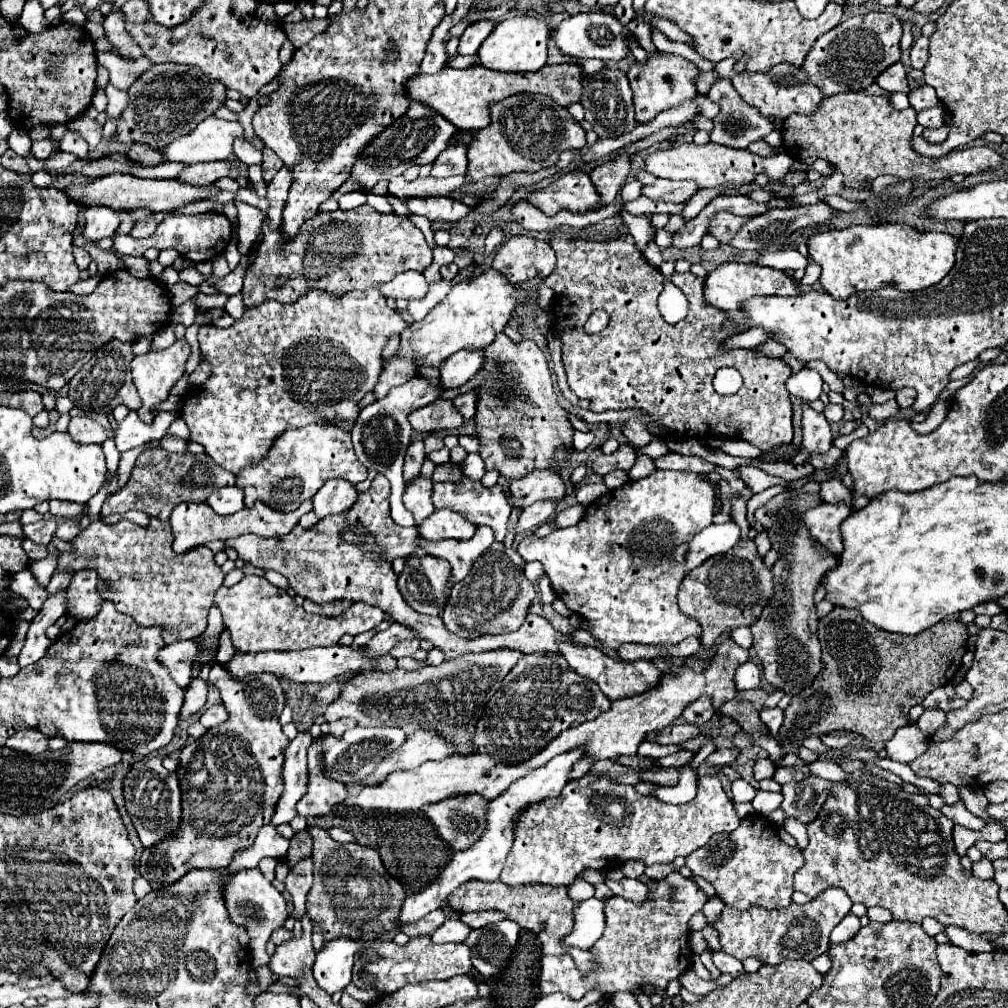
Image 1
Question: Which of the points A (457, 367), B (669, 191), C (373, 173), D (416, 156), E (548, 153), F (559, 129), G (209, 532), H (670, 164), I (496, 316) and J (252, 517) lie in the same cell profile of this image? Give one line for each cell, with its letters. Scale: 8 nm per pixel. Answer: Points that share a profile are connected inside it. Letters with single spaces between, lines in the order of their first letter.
A
B
C D
E F
G J
H
I

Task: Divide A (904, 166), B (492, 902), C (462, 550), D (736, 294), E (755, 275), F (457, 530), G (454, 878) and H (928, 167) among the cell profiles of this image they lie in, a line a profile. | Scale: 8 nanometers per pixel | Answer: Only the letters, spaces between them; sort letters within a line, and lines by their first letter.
A H
B
C
D E
F
G

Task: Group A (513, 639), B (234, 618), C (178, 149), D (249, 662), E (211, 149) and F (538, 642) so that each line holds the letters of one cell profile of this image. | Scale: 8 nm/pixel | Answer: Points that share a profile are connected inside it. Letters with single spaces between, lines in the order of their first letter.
A F
B
C E
D

